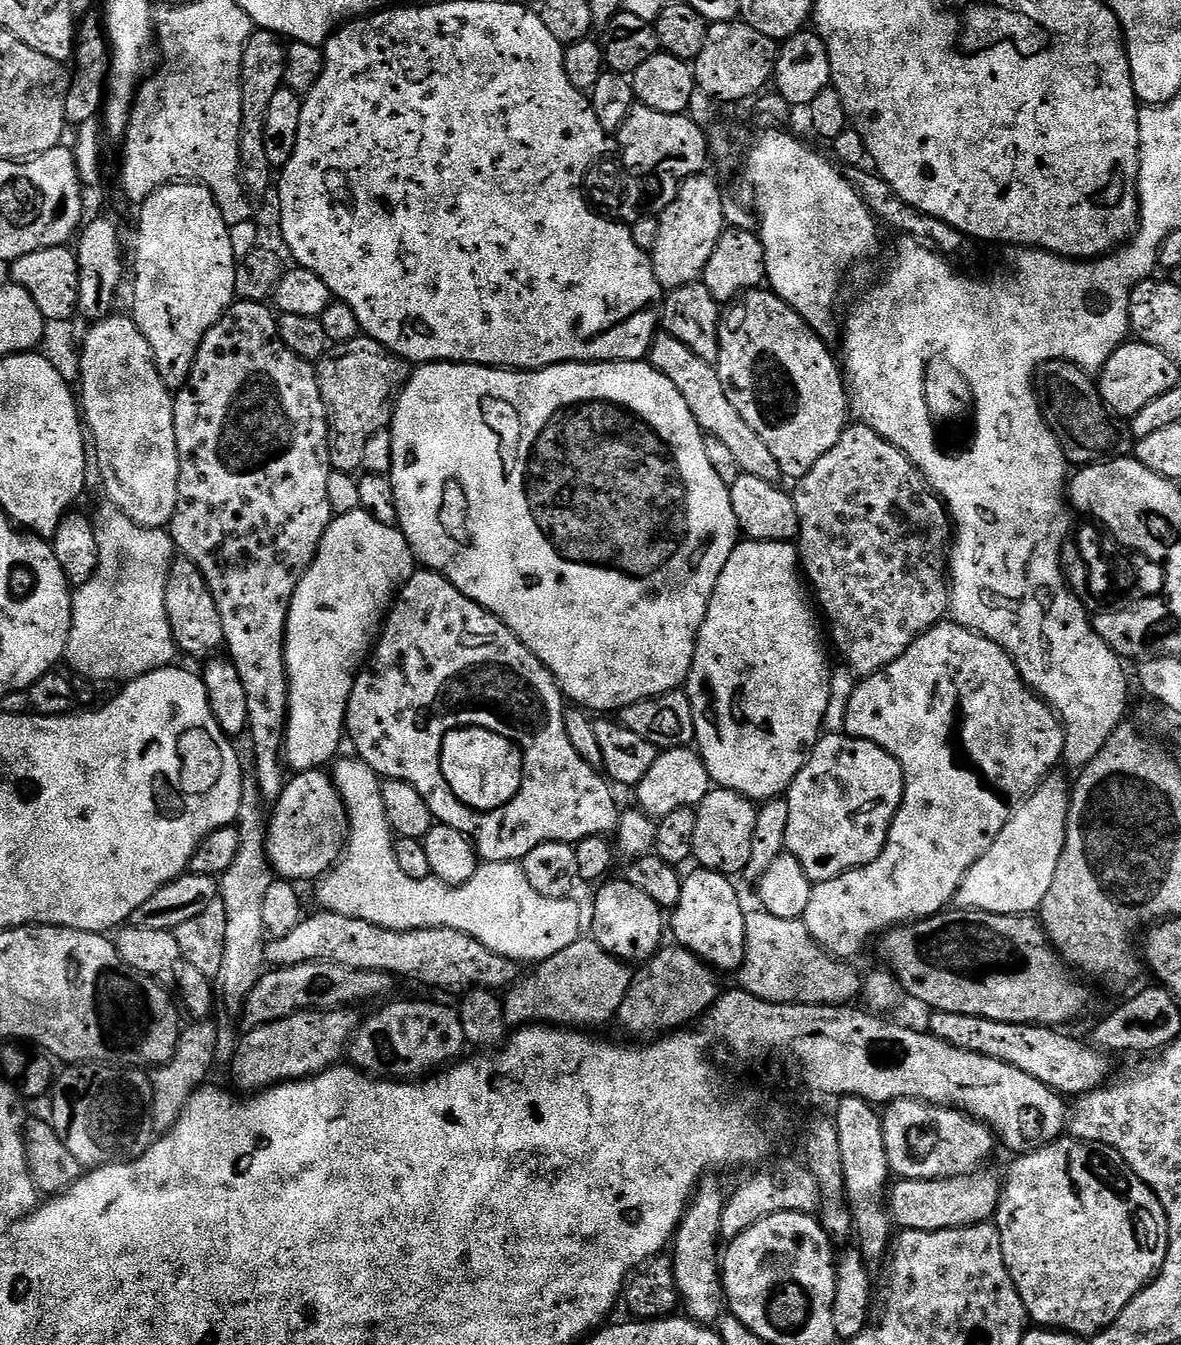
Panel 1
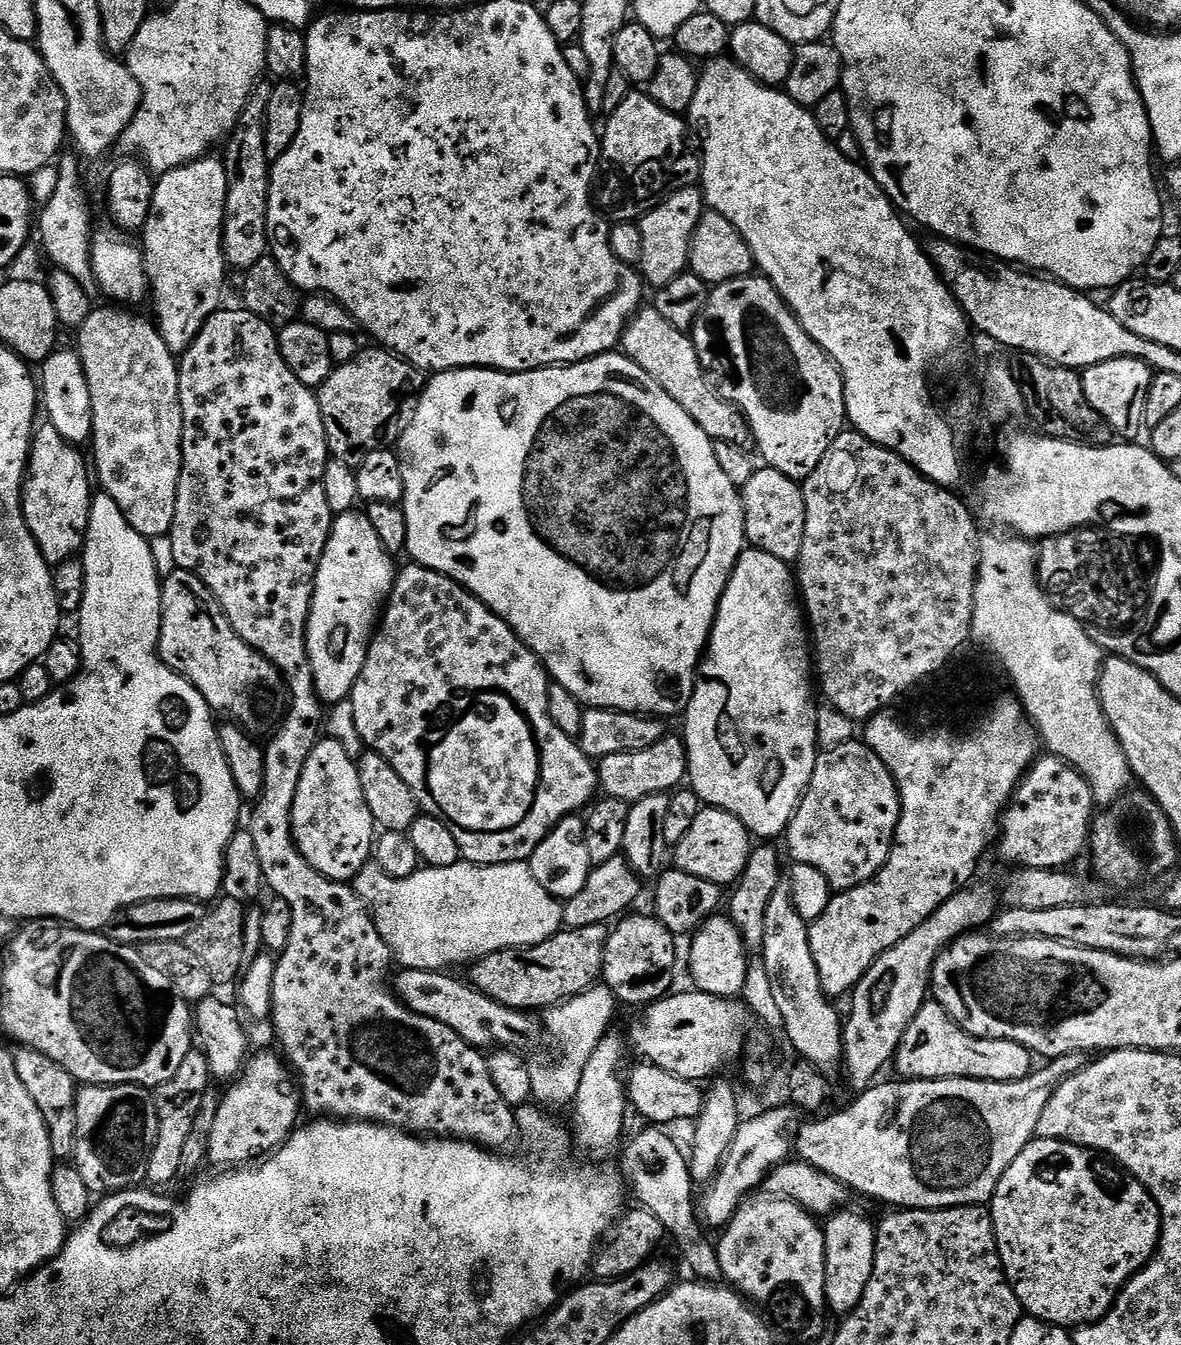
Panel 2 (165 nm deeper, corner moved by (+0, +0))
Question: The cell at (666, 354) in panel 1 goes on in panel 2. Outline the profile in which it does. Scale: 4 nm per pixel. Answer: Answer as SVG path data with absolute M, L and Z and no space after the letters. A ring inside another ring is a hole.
M644 306L629 320L624 327L622 341L623 355L628 356L694 418L698 426L712 441L730 442L734 446L748 450L753 447L752 427L740 409L729 404L720 397L720 393L710 383L702 362L698 362L698 350L694 350L694 342L688 332L678 330L678 326L670 326L662 314L654 306Z

